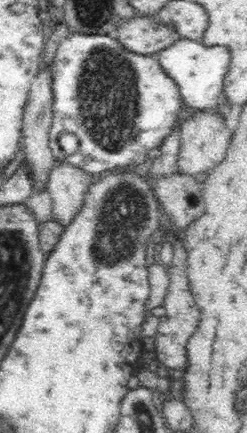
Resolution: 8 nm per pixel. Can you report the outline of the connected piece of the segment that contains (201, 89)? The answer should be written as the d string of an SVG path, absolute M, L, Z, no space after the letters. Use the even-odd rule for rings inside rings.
M181 39L155 54L163 71L177 83L181 100L196 111L215 110L223 100L223 86L231 60L225 46L206 46L202 39Z

